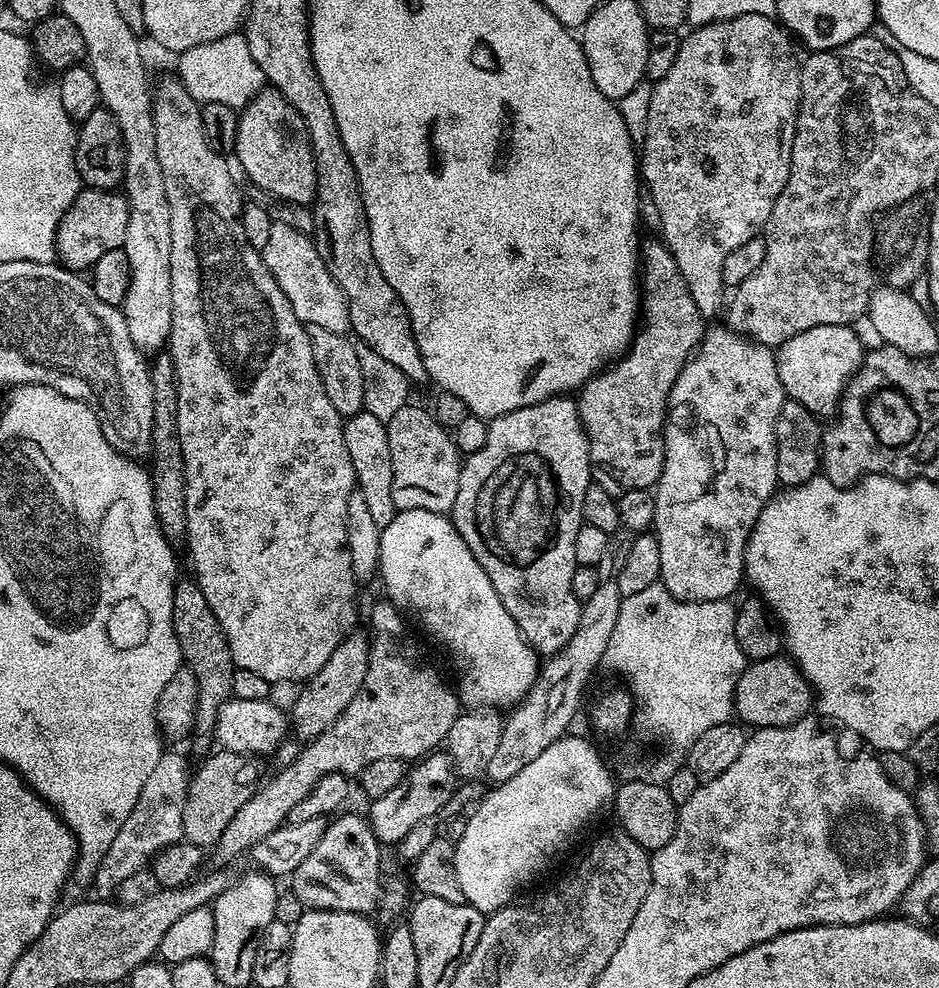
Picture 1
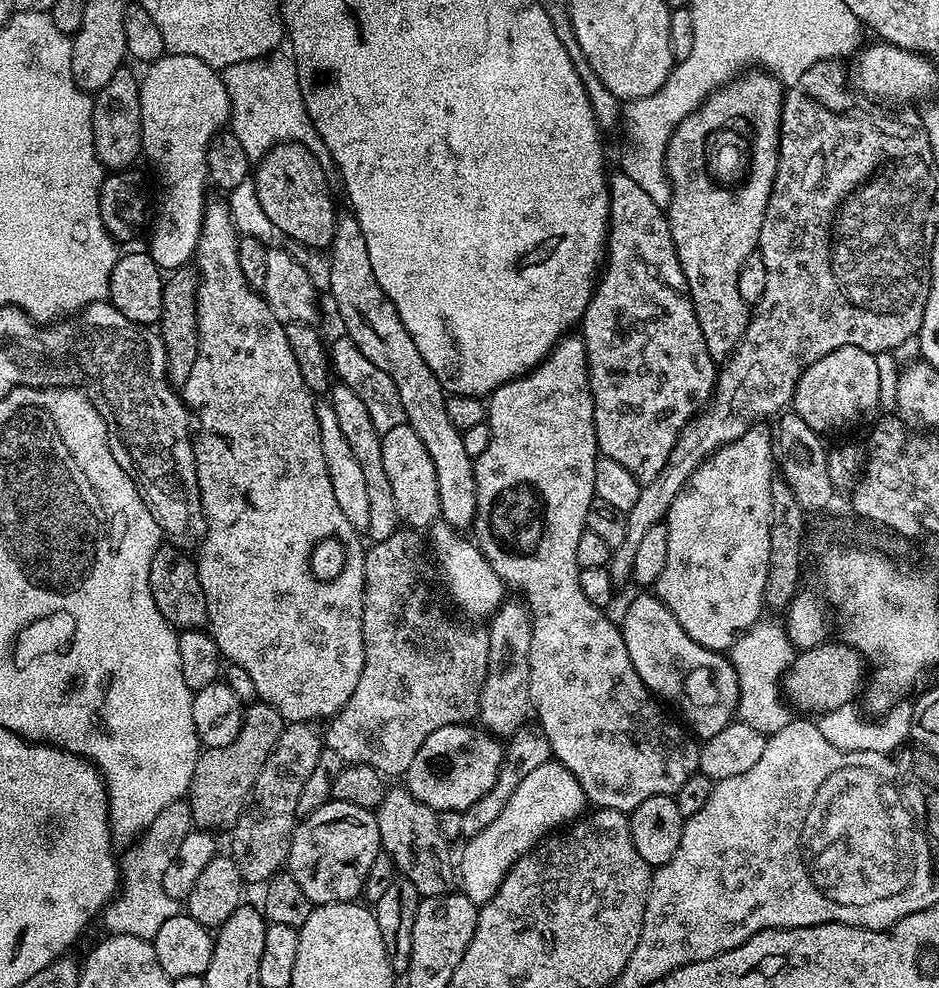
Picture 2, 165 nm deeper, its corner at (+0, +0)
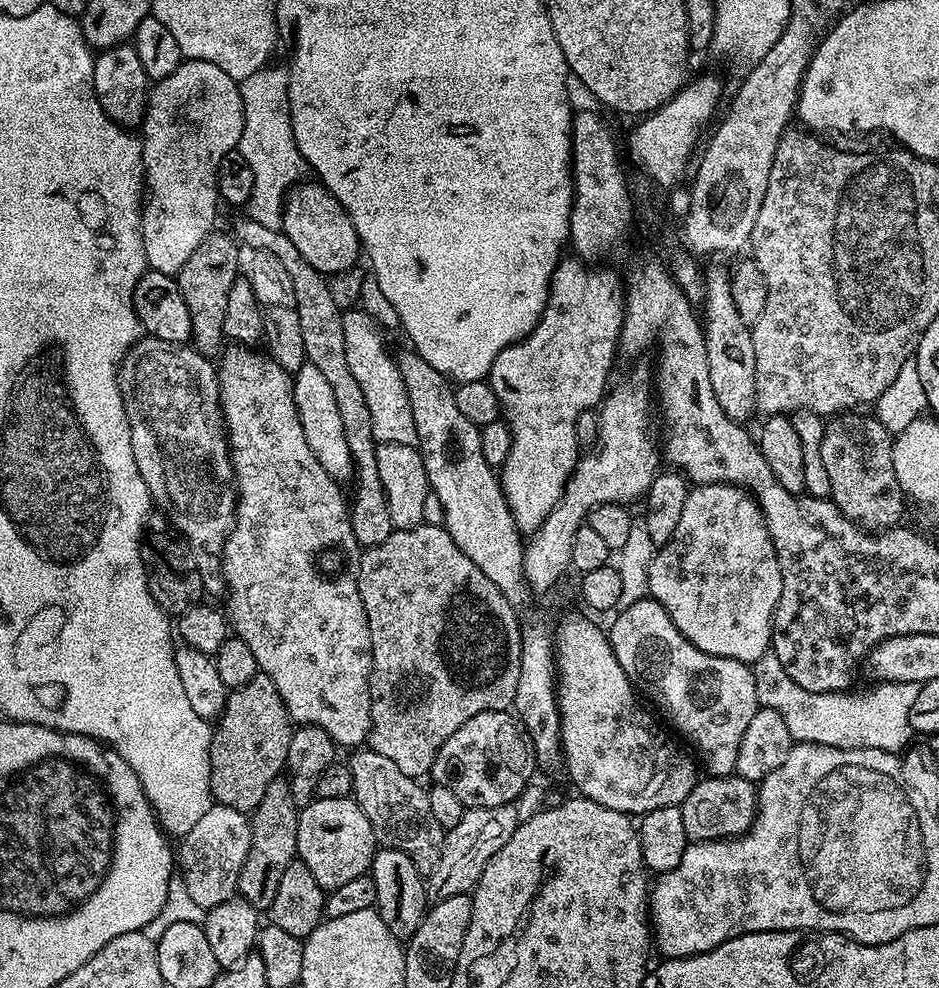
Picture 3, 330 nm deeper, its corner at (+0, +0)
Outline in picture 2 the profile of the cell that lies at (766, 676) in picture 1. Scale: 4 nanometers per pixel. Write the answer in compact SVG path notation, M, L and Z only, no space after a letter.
M827 640L795 655L782 678L782 688L787 701L794 708L796 706L804 714L821 716L837 712L842 706L851 703L859 690L861 693L865 680L866 661L861 653L843 642Z

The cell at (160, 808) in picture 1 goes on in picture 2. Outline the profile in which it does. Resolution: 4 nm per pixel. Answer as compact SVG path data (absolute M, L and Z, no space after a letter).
M187 801L170 803L144 830L137 841L138 846L132 847L122 856L120 893L102 913L102 921L109 933L151 940L167 919L181 913L181 903L164 892L163 878L168 865L174 862L185 836L192 830L192 825L192 812Z

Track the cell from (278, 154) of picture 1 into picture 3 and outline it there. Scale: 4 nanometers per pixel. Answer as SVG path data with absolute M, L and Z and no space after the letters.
M301 182L284 198L282 230L294 247L302 253L302 258L314 266L314 270L323 272L325 277L336 272L347 272L355 269L356 259L361 259L360 239L354 230L354 222L348 211L340 205L338 198L330 194L319 182Z

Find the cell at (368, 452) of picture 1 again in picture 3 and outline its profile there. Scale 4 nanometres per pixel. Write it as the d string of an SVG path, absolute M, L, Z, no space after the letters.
M241 215L230 227L233 237L245 249L252 252L269 252L282 262L282 266L290 273L290 282L294 282L294 302L298 314L298 326L302 326L302 346L304 347L305 361L314 366L326 377L330 390L334 390L334 402L338 402L338 415L342 417L342 426L346 433L346 443L350 445L352 466L354 469L354 485L352 496L350 492L350 515L352 517L352 533L356 544L361 549L373 548L394 531L390 510L386 506L386 494L382 490L382 478L378 478L378 454L374 438L374 430L370 422L370 410L366 407L366 397L350 371L346 362L346 340L342 338L342 310L330 295L330 286L323 272L314 270L302 253L294 247L294 242L286 238L280 228L267 228L260 222L254 222L247 216Z

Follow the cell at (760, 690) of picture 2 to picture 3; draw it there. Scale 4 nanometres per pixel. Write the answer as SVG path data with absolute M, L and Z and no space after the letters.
M768 651L761 660L757 660L754 665L756 674L756 693L760 699L761 705L766 708L772 708L782 718L782 722L786 722L786 730L790 730L793 741L802 744L825 744L831 748L877 748L883 752L899 753L900 748L904 748L908 744L908 739L914 736L912 723L910 722L910 710L914 706L914 698L918 698L920 693L920 684L914 682L898 682L898 683L877 683L873 692L860 692L857 696L852 696L848 692L811 692L810 690L802 690L802 686L798 686L798 682L794 682L794 678L790 678L790 674L786 674L786 670L782 670L782 662L778 662L778 658L771 651Z

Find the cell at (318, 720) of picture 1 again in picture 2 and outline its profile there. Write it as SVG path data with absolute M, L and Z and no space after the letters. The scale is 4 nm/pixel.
M312 722L285 727L270 758L266 758L266 766L262 766L258 774L243 814L231 829L230 855L238 866L240 877L249 885L263 885L288 863L292 833L298 823L298 798L320 757L322 732L316 728L319 727Z

